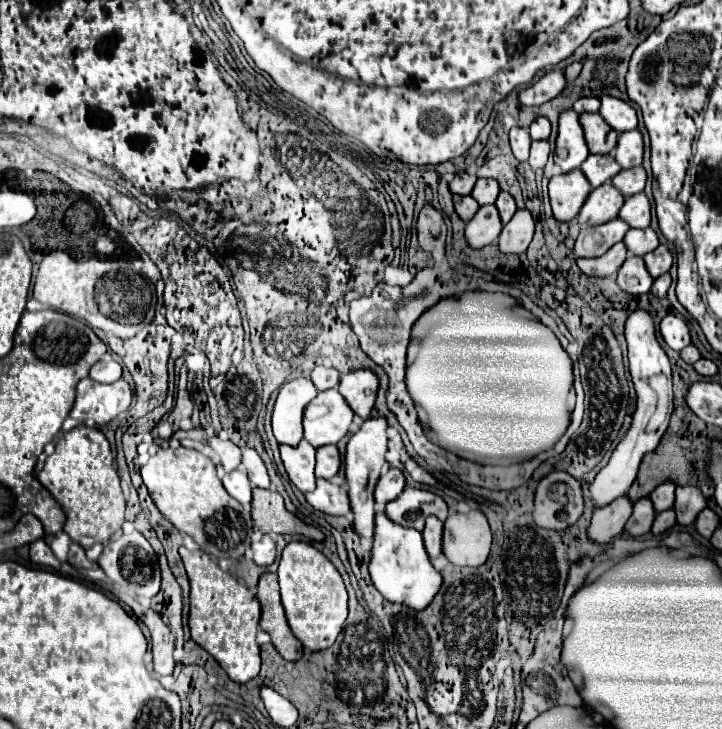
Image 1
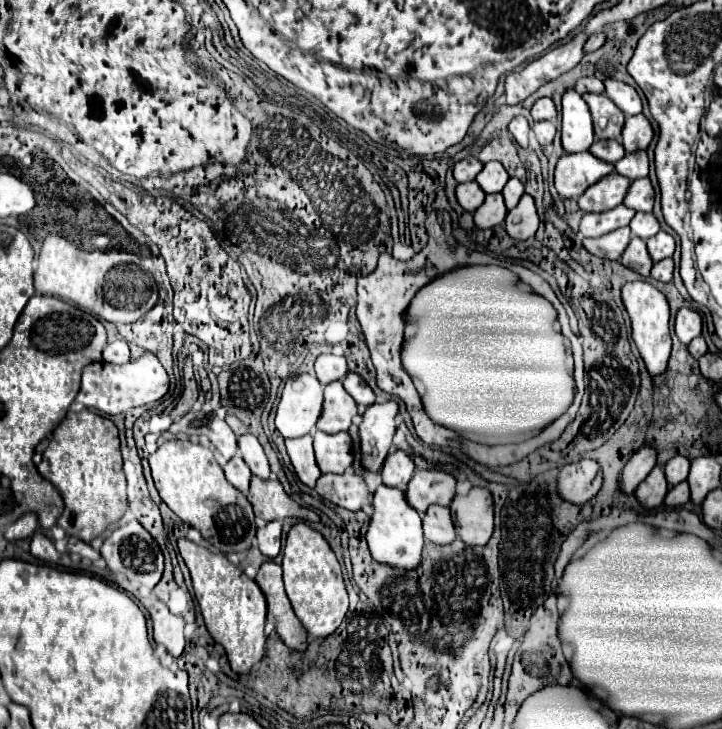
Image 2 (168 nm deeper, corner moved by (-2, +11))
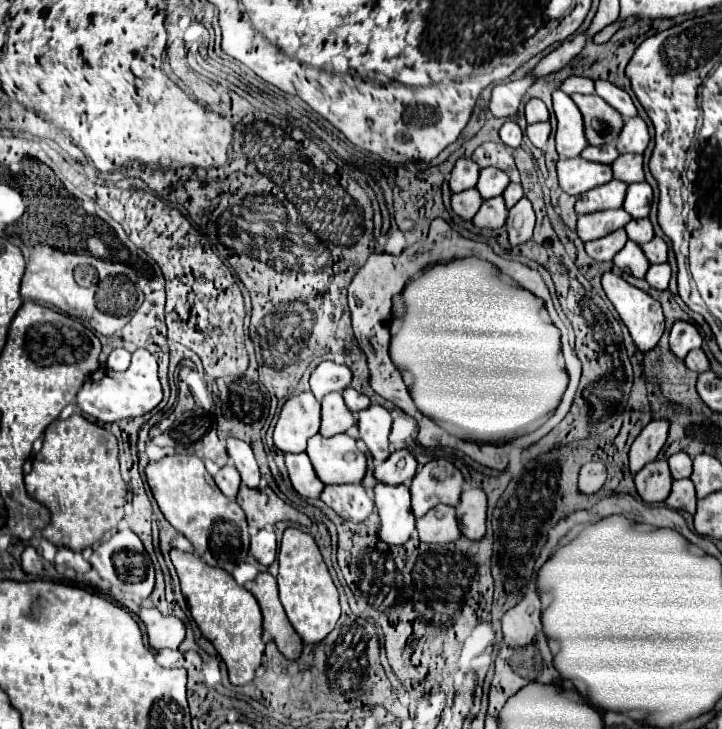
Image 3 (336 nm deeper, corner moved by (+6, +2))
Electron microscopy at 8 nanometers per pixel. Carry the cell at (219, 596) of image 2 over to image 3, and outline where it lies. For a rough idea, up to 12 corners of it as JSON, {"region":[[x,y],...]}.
{"region":[[171,548],[189,612],[251,682],[265,650],[255,596],[229,572]]}

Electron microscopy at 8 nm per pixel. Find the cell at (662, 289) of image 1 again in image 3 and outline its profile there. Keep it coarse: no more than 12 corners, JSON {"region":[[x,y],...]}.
{"region":[[669,264],[651,266],[645,280],[651,288],[667,290]]}

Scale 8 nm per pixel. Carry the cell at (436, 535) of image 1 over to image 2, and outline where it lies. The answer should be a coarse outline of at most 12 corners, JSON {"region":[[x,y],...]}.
{"region":[[431,505],[423,517],[425,539],[455,541],[449,507]]}

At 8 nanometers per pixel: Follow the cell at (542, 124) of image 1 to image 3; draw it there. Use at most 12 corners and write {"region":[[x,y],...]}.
{"region":[[539,100],[525,104],[527,124],[547,122],[549,110]]}

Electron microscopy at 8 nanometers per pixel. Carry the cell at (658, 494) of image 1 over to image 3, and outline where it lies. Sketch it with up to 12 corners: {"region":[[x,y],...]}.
{"region":[[673,454],[669,460],[671,478],[689,478],[691,456]]}

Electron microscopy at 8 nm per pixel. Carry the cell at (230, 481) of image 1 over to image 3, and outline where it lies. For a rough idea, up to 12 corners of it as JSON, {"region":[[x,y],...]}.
{"region":[[233,464],[215,474],[219,490],[235,500],[241,476]]}

